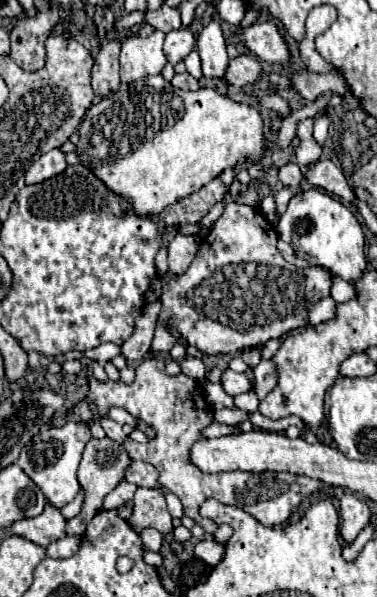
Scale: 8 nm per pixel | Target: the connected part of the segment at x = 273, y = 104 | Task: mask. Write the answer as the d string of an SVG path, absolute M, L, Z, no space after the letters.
M278 95L258 97L258 101L260 101L260 107L266 109L266 111L276 111L276 113L280 113L280 115L284 115L284 117L290 115L290 107L288 107L288 103L286 103L282 97L278 97Z

